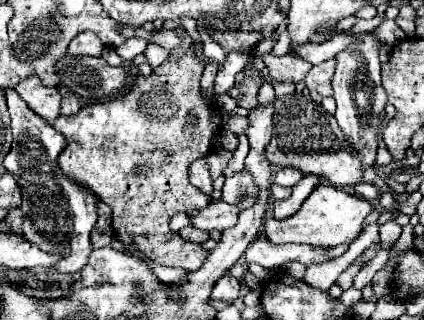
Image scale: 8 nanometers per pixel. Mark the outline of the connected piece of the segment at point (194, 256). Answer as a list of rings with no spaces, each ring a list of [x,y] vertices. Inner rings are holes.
[[[188,50],[178,60],[168,58],[166,62],[162,62],[152,72],[152,76],[138,76],[134,88],[126,96],[112,102],[86,106],[78,114],[60,116],[54,122],[54,128],[62,132],[68,142],[64,152],[58,156],[60,170],[70,180],[84,184],[84,188],[88,188],[100,202],[106,202],[112,208],[112,228],[126,250],[140,250],[148,260],[160,266],[176,266],[186,272],[196,272],[198,268],[202,268],[204,260],[208,258],[208,250],[204,250],[200,244],[186,242],[180,238],[180,234],[172,232],[170,218],[178,212],[200,210],[208,206],[210,196],[204,196],[188,182],[188,166],[196,158],[210,154],[210,140],[214,134],[218,134],[218,128],[210,122],[212,108],[200,96],[202,70],[204,62],[198,60],[192,50]],[[188,112],[194,112],[198,116],[198,126],[190,134],[184,130],[184,118]]]

